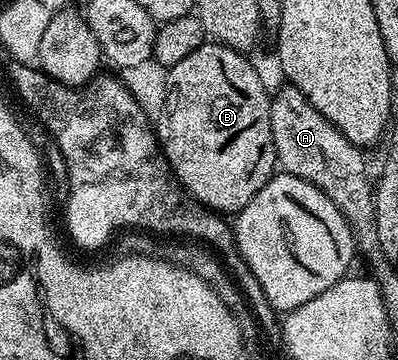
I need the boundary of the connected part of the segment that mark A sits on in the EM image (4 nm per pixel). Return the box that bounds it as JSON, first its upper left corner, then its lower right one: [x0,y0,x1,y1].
[270,85,379,255]

